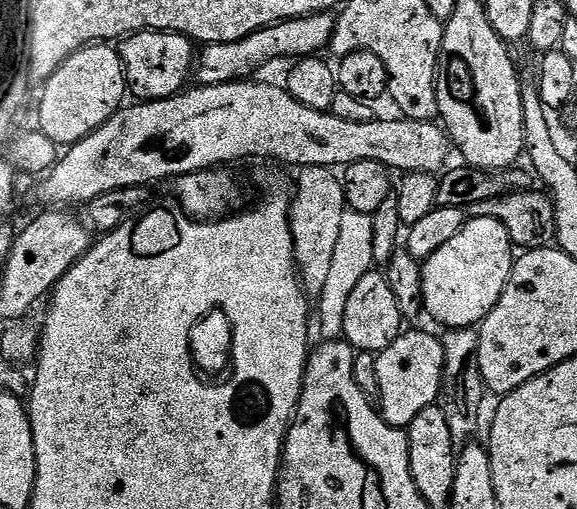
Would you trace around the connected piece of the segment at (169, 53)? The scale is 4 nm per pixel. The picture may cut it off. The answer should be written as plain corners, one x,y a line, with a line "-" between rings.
137,32
134,36
126,37
121,44
121,55
130,95
139,102
179,95
188,87
193,76
191,47
191,37
183,36
180,32

